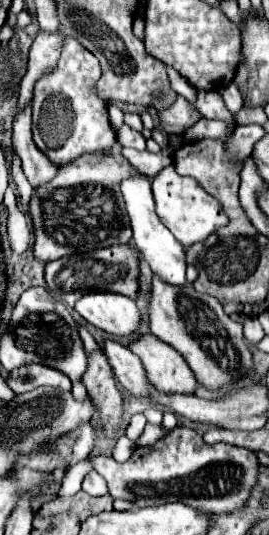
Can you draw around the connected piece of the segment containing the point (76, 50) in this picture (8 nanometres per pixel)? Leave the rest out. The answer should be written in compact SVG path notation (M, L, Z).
M69 37L63 43L61 59L57 65L45 73L35 83L35 95L33 95L33 141L35 145L55 163L63 165L73 161L75 157L83 153L97 153L97 151L111 151L115 133L109 125L107 117L107 105L93 93L93 85L101 77L101 63L93 53L89 53L85 47L81 47L76 39Z

